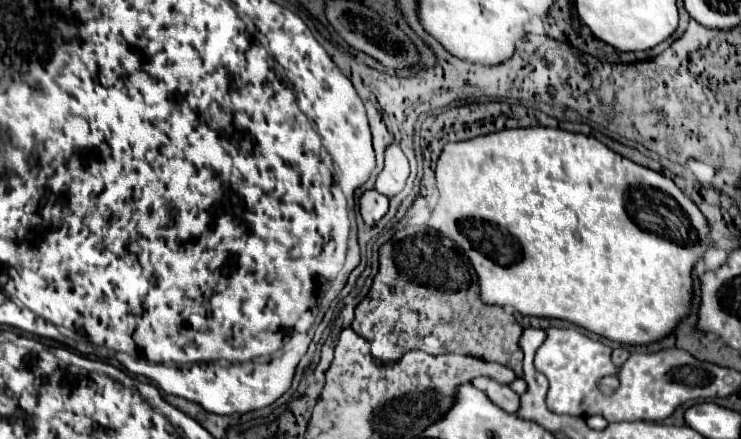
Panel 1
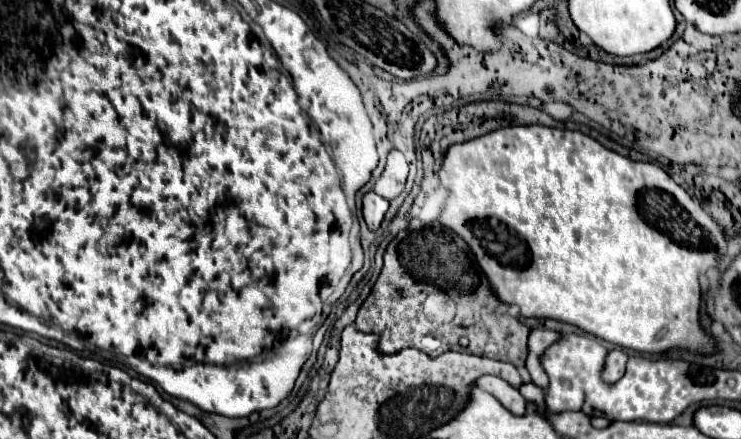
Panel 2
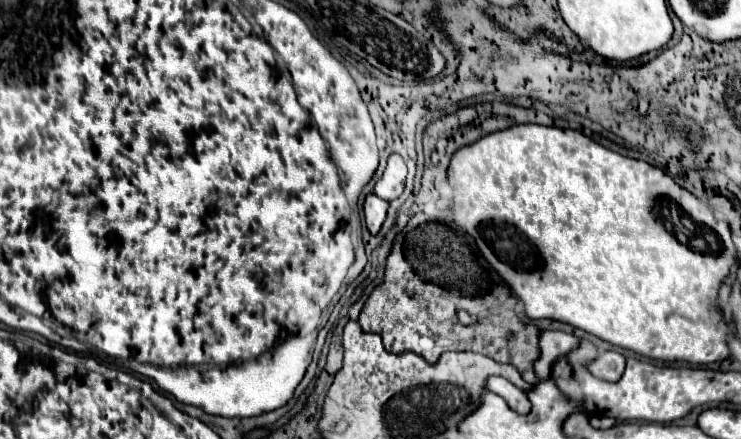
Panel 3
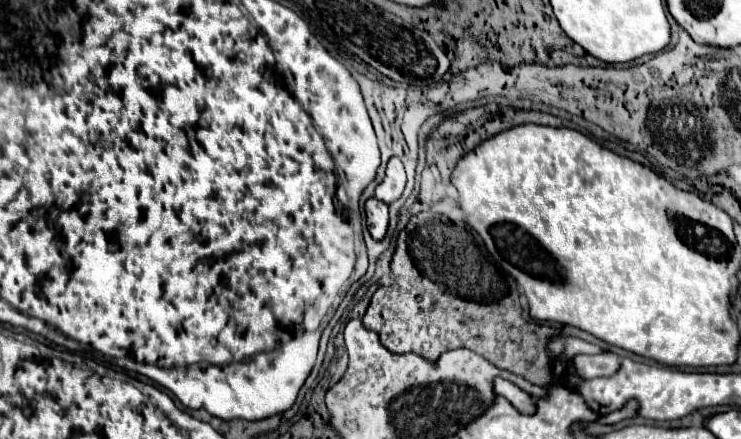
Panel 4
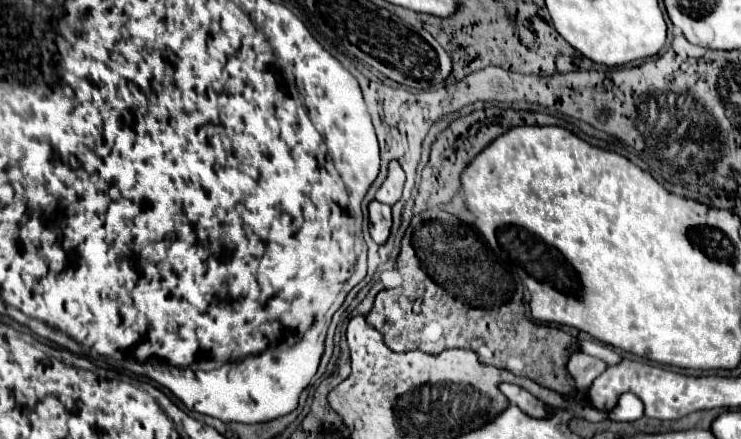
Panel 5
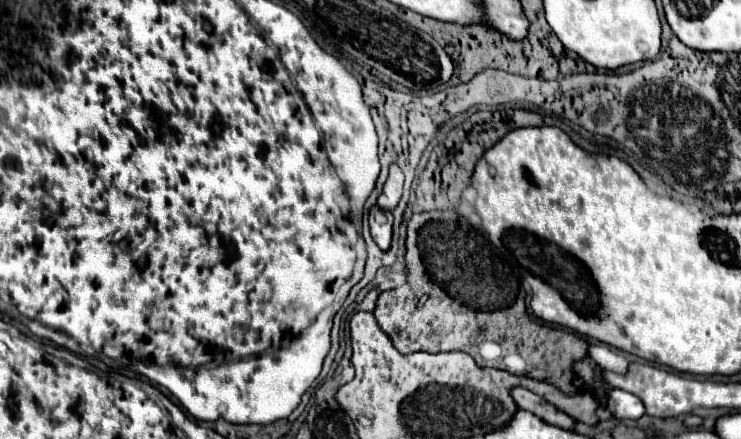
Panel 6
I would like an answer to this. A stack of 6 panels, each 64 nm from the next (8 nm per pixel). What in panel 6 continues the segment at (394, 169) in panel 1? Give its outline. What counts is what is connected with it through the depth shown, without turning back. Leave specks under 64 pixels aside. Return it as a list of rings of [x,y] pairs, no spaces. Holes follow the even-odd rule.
[[[390,164],[390,176],[384,184],[382,194],[378,196],[378,206],[386,208],[386,210],[394,210],[402,196],[402,184],[404,184],[402,170],[398,168],[398,164]]]

